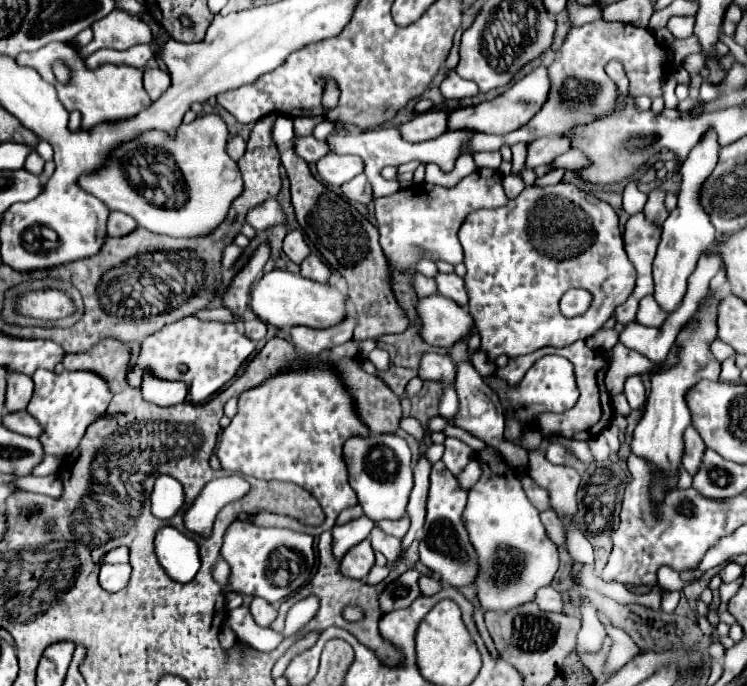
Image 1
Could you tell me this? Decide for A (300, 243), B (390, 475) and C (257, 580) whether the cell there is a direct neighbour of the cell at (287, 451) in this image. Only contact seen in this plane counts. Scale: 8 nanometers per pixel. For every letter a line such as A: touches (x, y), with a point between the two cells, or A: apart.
A: apart
B: touches (346, 464)
C: touches (276, 527)

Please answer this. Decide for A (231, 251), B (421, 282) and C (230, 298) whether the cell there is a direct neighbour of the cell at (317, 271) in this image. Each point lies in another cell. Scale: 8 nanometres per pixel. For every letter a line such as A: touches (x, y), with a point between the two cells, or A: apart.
A: apart
B: apart
C: apart

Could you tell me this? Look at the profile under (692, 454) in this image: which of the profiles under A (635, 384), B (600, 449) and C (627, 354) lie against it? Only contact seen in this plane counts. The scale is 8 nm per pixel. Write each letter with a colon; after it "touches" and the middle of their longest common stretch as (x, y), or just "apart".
A: apart
B: apart
C: touches (683, 442)

